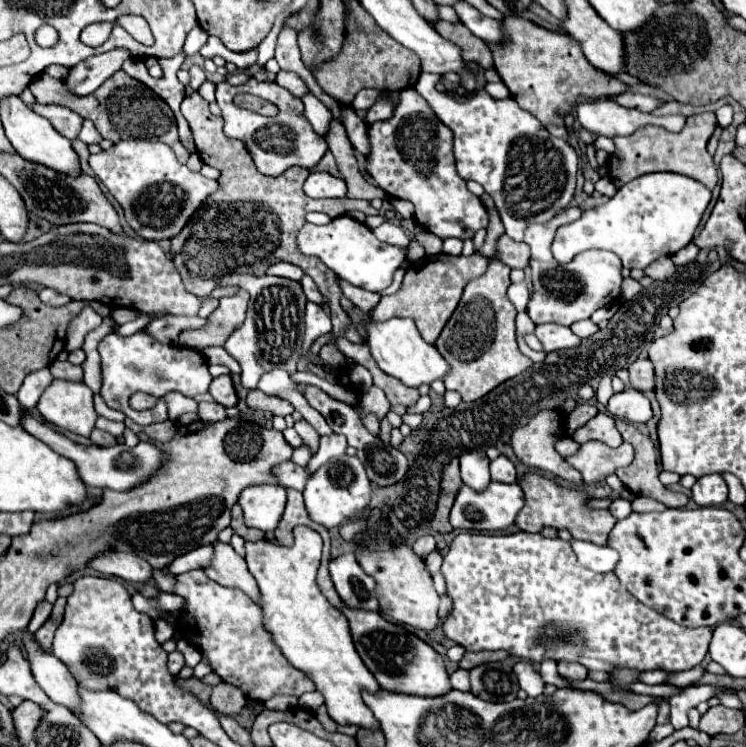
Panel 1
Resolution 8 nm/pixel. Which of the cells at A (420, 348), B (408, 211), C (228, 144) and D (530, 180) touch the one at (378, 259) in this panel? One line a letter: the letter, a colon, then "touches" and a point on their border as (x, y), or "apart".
A: apart
B: apart
C: touches (313, 255)
D: apart

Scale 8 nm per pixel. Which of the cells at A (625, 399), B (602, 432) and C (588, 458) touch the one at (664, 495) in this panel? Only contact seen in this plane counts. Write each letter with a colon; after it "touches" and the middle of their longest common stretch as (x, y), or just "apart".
A: touches (626, 421)
B: touches (618, 430)
C: touches (632, 459)

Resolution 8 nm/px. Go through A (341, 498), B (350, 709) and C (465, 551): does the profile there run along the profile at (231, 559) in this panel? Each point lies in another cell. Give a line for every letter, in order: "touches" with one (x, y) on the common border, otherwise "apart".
A: apart
B: touches (254, 578)
C: apart

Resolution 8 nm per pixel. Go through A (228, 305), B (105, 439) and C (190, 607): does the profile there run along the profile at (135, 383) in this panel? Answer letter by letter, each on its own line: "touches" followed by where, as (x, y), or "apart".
A: touches (190, 347)
B: apart
C: apart

